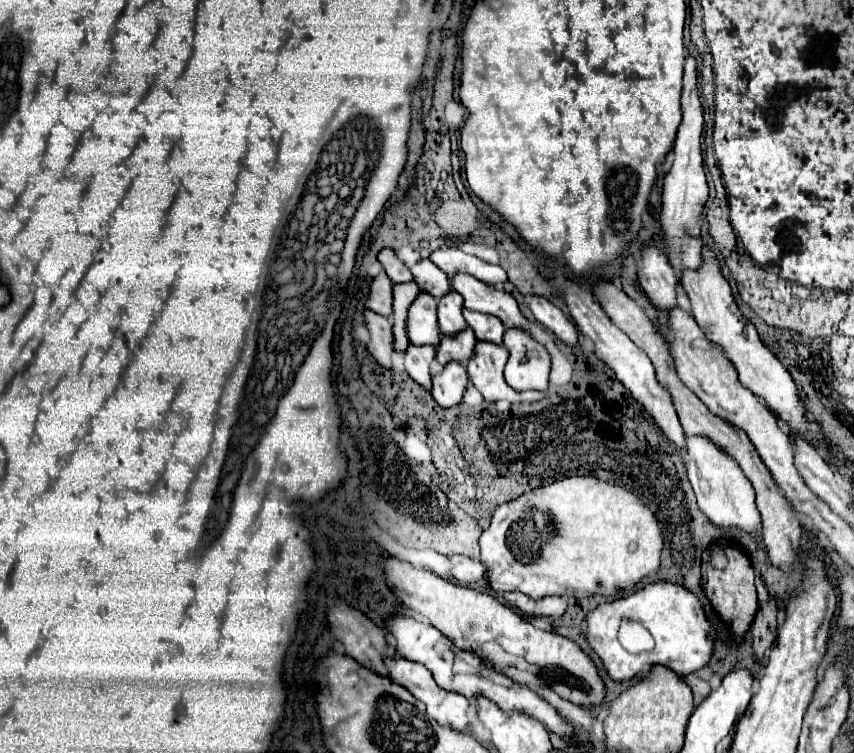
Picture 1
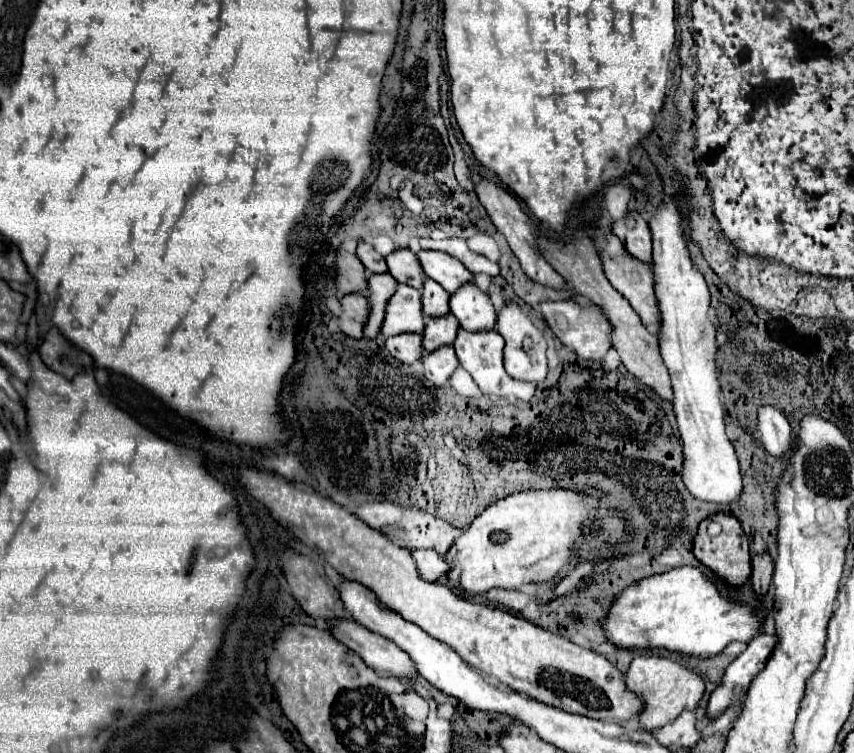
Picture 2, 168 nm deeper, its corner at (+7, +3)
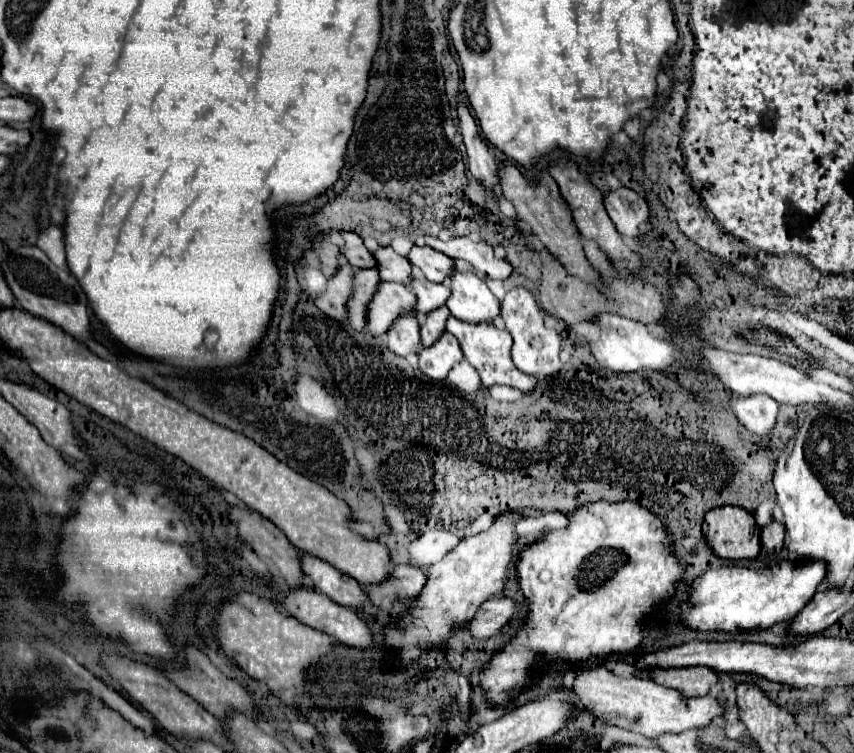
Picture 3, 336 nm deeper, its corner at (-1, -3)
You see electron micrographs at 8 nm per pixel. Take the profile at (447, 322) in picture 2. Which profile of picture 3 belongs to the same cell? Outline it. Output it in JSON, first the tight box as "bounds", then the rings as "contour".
{"bounds":[420,306,450,346],"contour":[[[446,306],[434,310],[428,314],[426,320],[422,320],[420,334],[422,334],[422,346],[432,346],[440,340],[440,336],[446,332],[446,320],[450,318],[450,310]]]}

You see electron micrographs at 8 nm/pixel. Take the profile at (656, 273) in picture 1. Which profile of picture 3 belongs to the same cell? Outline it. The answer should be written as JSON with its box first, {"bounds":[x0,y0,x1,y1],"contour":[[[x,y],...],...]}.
{"bounds":[604,188,648,240],"contour":[[[620,188],[618,192],[610,192],[604,198],[604,206],[622,236],[636,240],[642,238],[644,232],[640,230],[640,224],[648,222],[648,204],[640,194],[628,188]]]}

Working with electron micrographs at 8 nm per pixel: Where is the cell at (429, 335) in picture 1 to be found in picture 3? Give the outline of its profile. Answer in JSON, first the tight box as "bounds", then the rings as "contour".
{"bounds":[366,282,418,336],"contour":[[[382,282],[368,306],[366,330],[374,336],[384,336],[390,330],[390,324],[394,324],[394,320],[398,320],[398,316],[404,316],[406,312],[418,316],[414,292],[396,282]]]}

